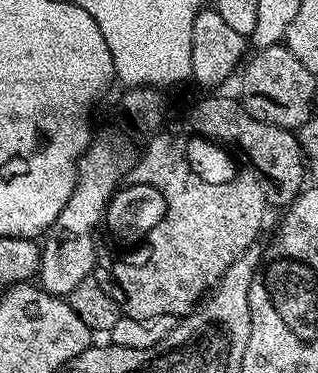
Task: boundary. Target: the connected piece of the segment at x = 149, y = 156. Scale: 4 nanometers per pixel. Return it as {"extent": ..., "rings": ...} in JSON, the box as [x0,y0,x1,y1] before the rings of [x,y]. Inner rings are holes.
{"extent":[121,132,267,319],"rings":[[[156,132],[150,139],[139,161],[135,161],[128,171],[127,177],[132,184],[145,184],[158,189],[169,198],[169,211],[164,217],[165,225],[153,233],[153,254],[150,265],[145,269],[129,269],[121,277],[125,285],[125,298],[129,301],[128,316],[135,319],[151,319],[151,315],[171,315],[182,318],[193,312],[198,305],[206,300],[207,294],[216,289],[223,279],[227,267],[247,251],[258,240],[261,224],[267,221],[267,211],[245,211],[241,215],[225,215],[219,211],[205,211],[205,181],[207,183],[222,183],[231,175],[232,154],[216,142],[199,136],[189,138],[186,134]],[[193,177],[197,181],[197,193],[193,189]]]}

